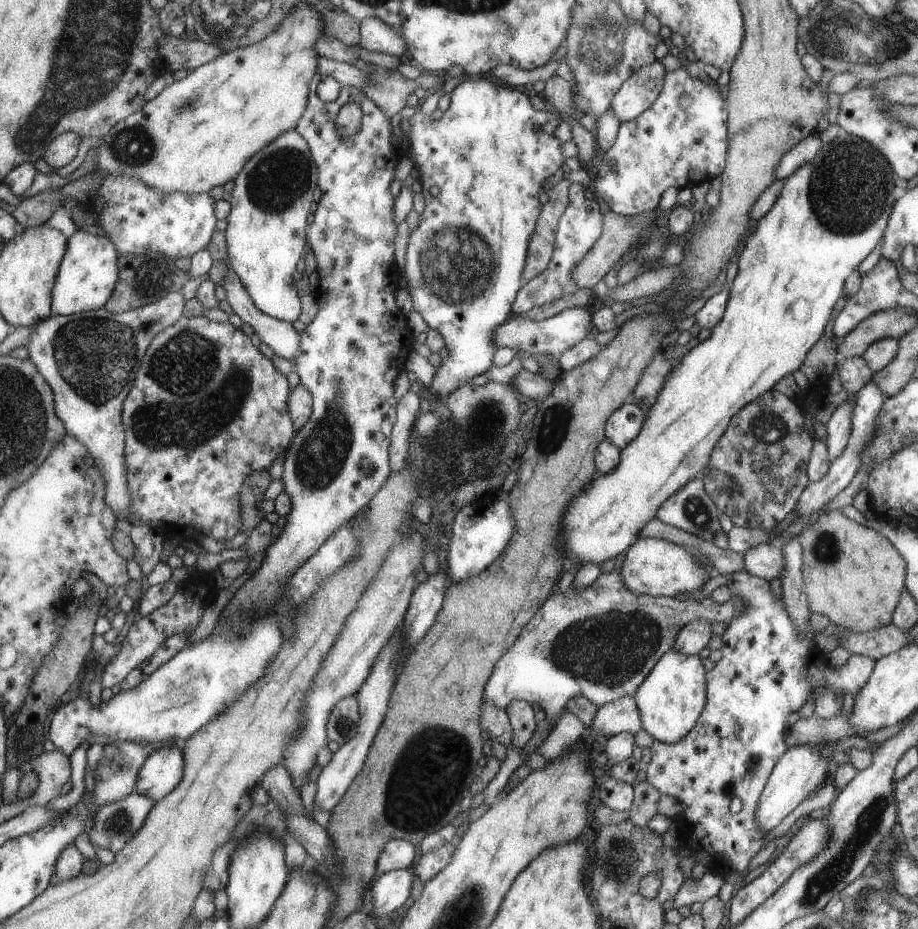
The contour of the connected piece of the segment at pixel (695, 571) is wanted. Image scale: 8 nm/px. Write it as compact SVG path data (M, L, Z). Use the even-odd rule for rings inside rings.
M639 539L625 551L620 567L620 578L625 588L631 593L651 597L674 597L679 593L696 596L709 577L709 570L693 554L680 545L662 539Z

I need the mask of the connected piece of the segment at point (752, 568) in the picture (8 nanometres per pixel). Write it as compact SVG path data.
M776 542L757 544L742 553L743 571L767 581L780 578L783 572L783 554Z

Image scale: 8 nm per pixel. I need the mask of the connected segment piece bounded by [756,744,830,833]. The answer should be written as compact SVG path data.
M807 744L790 747L772 769L772 775L768 777L764 791L757 800L756 824L761 832L768 833L769 830L776 827L817 786L827 780L825 771L830 760L823 758L819 751L813 752L811 747Z

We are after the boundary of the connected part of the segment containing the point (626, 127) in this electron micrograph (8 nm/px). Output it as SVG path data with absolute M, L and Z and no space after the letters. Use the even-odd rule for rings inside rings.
M681 67L668 72L664 76L663 87L661 87L660 94L657 95L652 106L647 110L644 110L640 115L637 115L635 119L624 121L620 124L618 134L616 135L613 145L606 152L603 152L603 160L599 166L600 174L593 178L593 181L591 182L591 186L595 188L597 195L596 198L600 197L605 201L612 213L624 216L634 216L640 215L643 212L653 211L658 207L660 197L668 188L673 187L679 190L686 186L691 187L698 183L703 183L704 181L709 182L718 175L721 175L721 172L724 171L725 165L727 164L727 160L725 159L725 146L728 146L728 142L725 142L725 118L727 118L728 108L725 102L721 100L719 92L717 92L718 86L712 80L711 82L714 86L706 86L698 79L695 80L695 78L693 78L693 82L691 82L691 76L689 76L689 74L687 74L687 72L685 72ZM681 94L687 94L687 98L691 100L689 106L686 108L680 107L677 103L677 98L679 98Z

